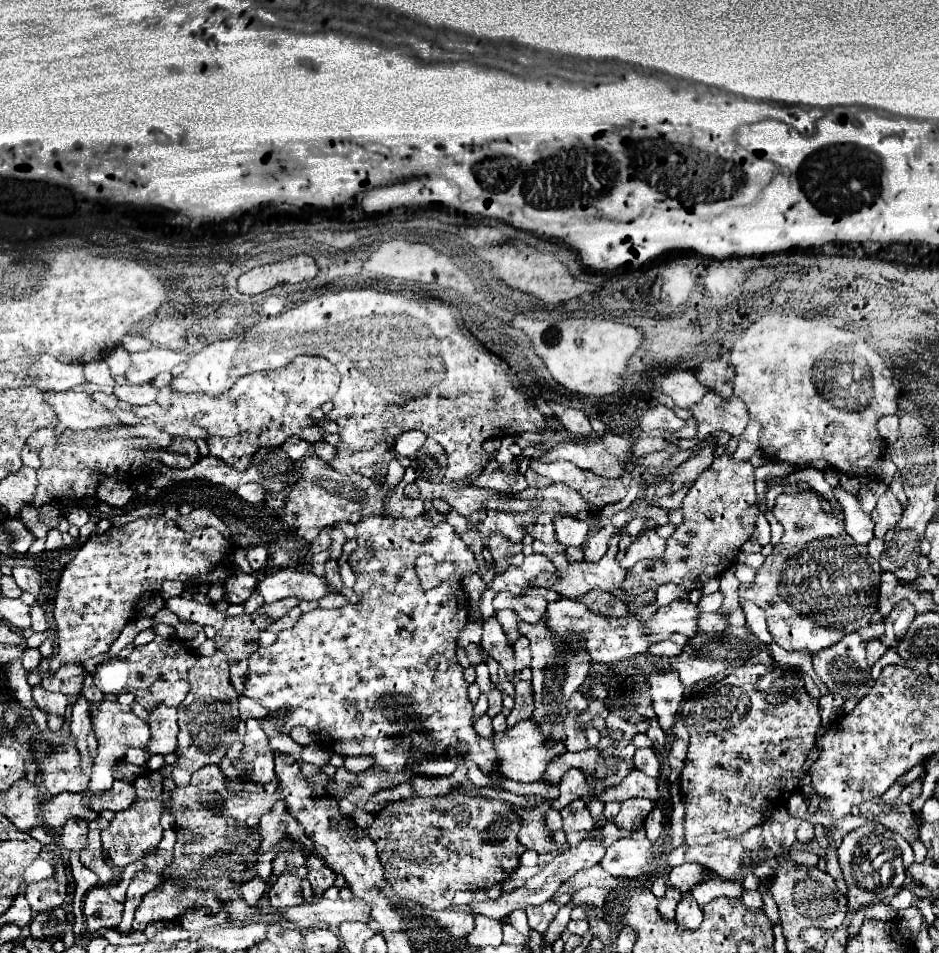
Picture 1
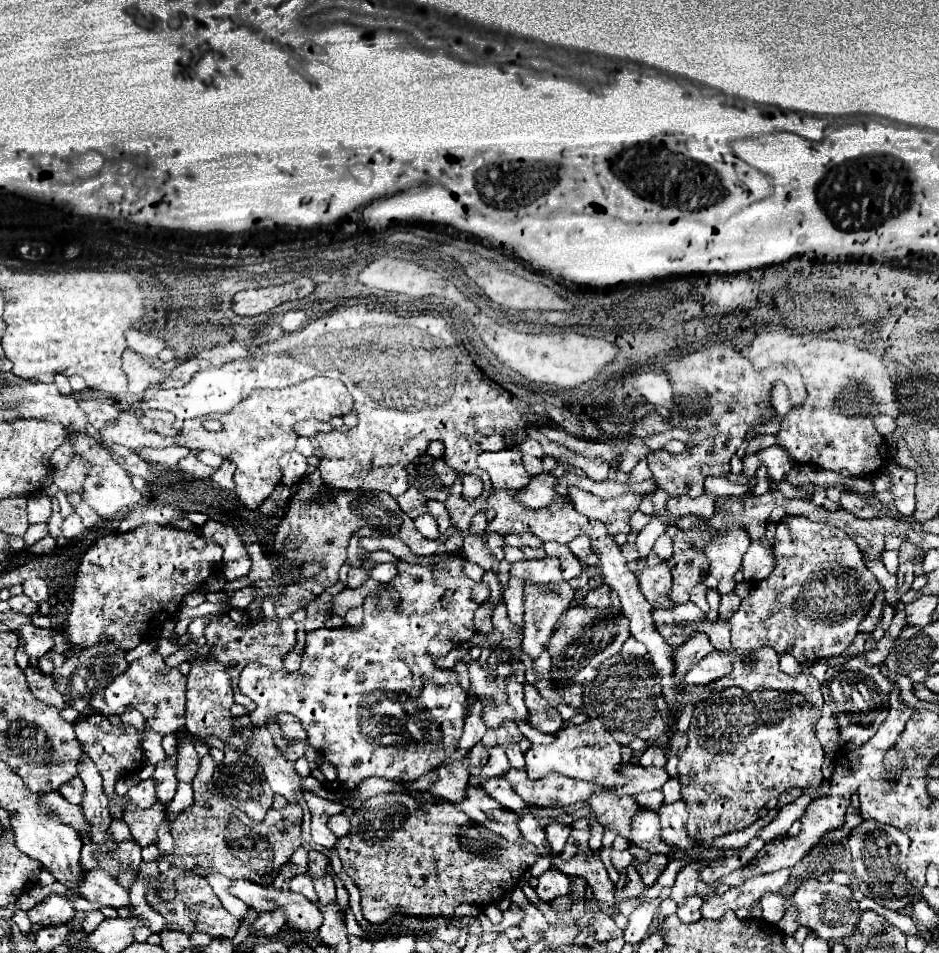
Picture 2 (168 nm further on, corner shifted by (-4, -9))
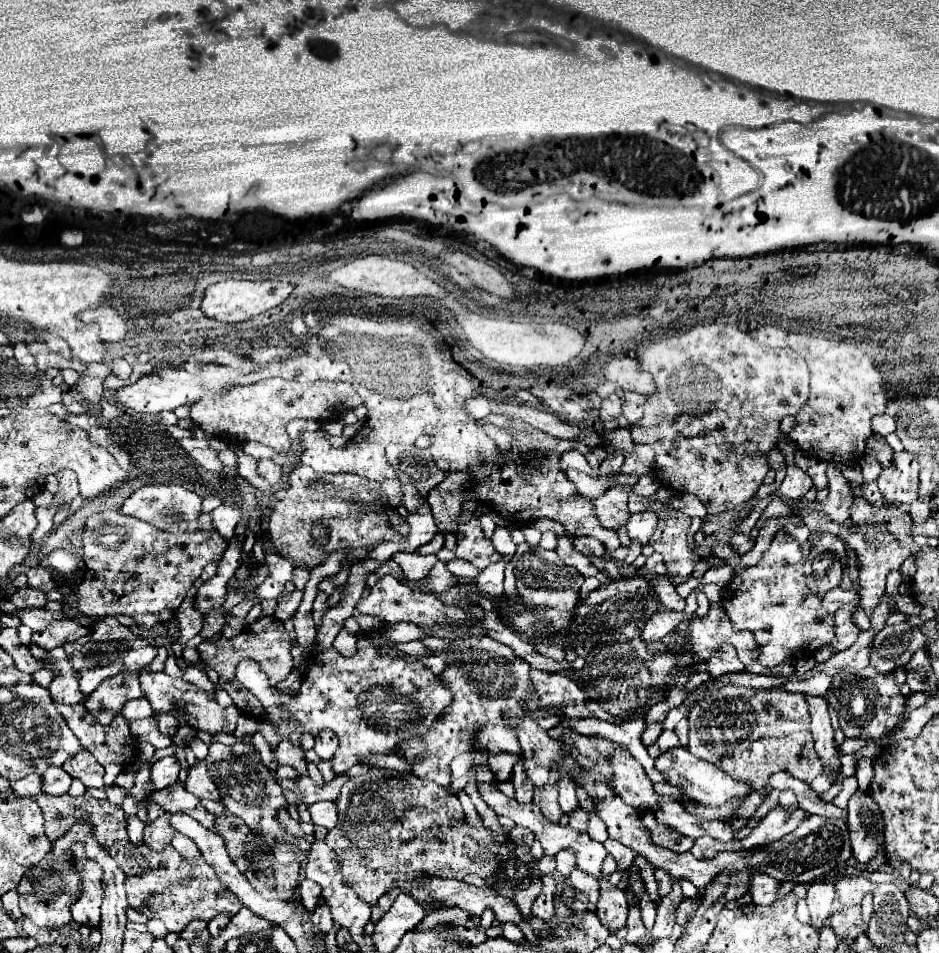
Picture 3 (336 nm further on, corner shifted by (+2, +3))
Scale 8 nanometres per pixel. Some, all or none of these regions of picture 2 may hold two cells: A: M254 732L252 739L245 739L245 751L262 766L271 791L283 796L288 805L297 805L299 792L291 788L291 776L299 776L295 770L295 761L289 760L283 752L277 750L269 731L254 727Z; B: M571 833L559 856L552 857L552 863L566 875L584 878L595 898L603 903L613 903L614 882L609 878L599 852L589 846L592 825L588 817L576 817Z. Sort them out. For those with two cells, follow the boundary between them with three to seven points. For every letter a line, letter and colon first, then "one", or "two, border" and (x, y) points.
A: one
B: one

